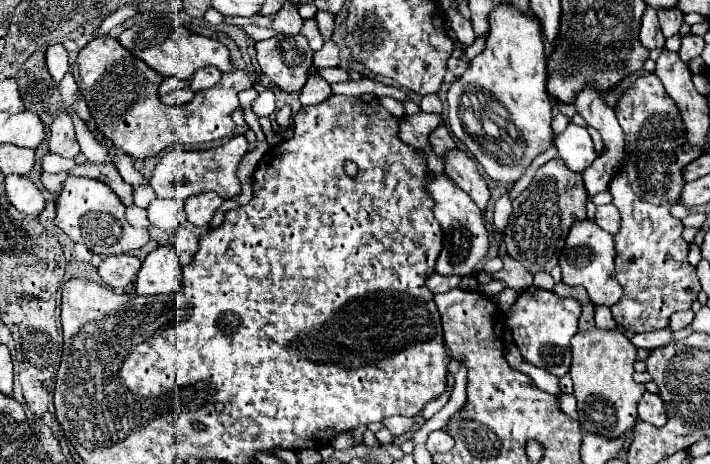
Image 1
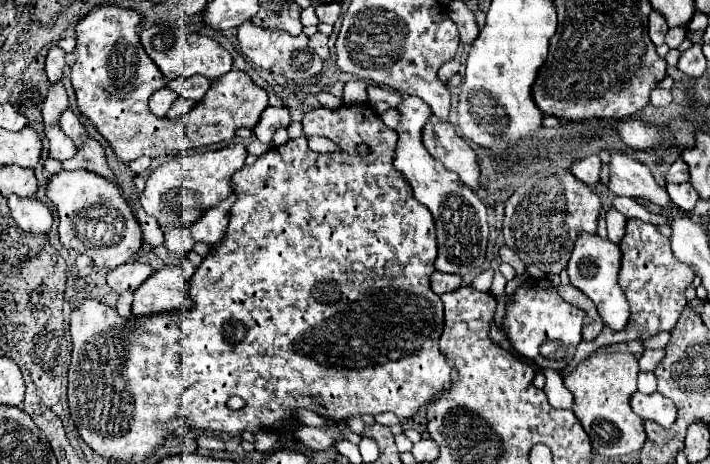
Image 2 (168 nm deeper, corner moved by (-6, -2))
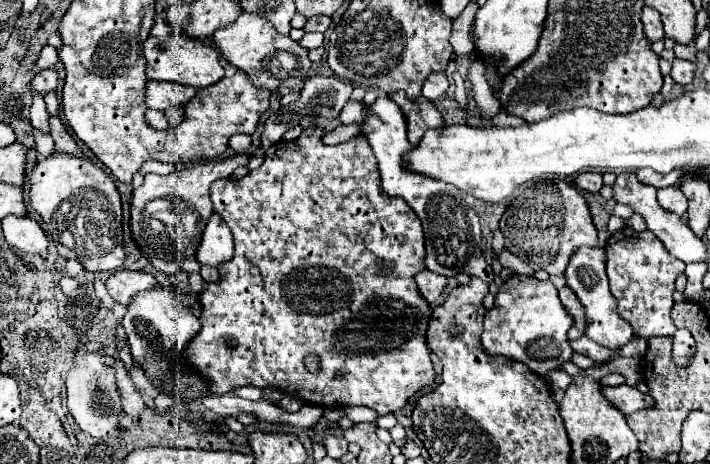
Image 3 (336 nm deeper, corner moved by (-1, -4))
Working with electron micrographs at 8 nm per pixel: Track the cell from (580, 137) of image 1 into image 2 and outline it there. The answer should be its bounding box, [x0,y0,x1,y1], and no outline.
[570,155,602,185]

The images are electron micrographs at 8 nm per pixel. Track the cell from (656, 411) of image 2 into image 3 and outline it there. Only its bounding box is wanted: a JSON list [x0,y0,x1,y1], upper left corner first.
[603,385,655,413]

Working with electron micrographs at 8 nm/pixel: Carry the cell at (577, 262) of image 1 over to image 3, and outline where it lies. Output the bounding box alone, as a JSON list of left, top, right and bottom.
[565,247,633,349]

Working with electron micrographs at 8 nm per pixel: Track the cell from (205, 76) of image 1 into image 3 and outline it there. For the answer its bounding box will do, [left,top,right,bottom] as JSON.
[145,81,197,111]

